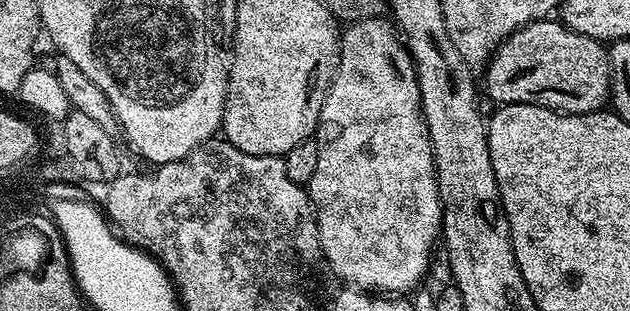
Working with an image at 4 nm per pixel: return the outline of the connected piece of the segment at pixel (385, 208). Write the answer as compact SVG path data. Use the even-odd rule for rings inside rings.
M384 16L368 17L362 21L354 21L349 29L340 34L341 58L337 64L337 74L333 76L332 83L323 103L323 111L319 115L319 123L315 140L319 147L319 164L315 167L315 175L311 175L307 192L311 202L312 212L317 214L319 227L319 243L324 264L333 268L335 276L346 286L354 289L364 289L374 295L409 295L422 284L425 272L429 269L429 256L433 253L433 244L438 244L443 233L443 214L441 212L441 196L437 190L437 168L433 158L433 148L429 138L429 128L421 110L421 96L417 72L409 52L394 26Z

